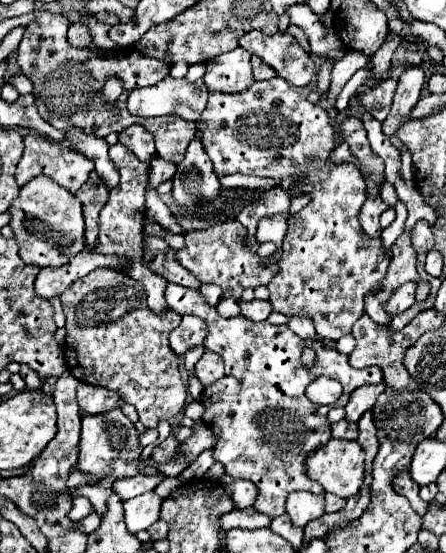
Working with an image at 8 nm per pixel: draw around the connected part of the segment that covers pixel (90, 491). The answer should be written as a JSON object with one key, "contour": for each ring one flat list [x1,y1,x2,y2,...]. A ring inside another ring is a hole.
{"contour":[[111,473,111,475,107,475,107,477,101,481,101,485,83,485,83,487,69,489,69,491,71,491,71,495,83,495,83,497,87,497,87,499,93,503,95,513,97,513,99,517,105,517,105,513,107,513,107,499,109,499,111,493,113,493,113,489,111,489,113,481,115,481,115,475]]}

